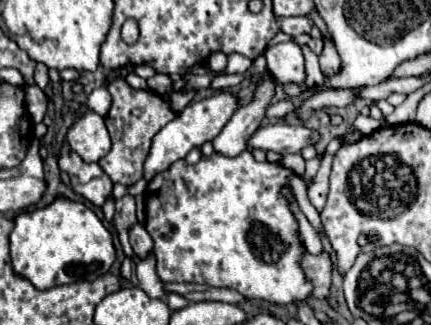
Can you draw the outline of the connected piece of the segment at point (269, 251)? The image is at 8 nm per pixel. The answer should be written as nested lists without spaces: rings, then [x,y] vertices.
[[[245,150],[235,158],[213,154],[211,158],[201,158],[195,166],[187,166],[185,160],[179,160],[169,170],[161,172],[161,176],[167,182],[157,194],[165,196],[167,192],[169,200],[163,204],[153,204],[153,198],[147,198],[145,228],[155,242],[153,250],[157,256],[157,274],[163,282],[227,286],[243,296],[275,304],[305,302],[311,296],[313,284],[301,266],[305,244],[299,234],[297,218],[291,212],[291,202],[281,192],[281,188],[289,188],[289,178],[295,176],[291,168],[271,162],[257,162],[251,152]]]

